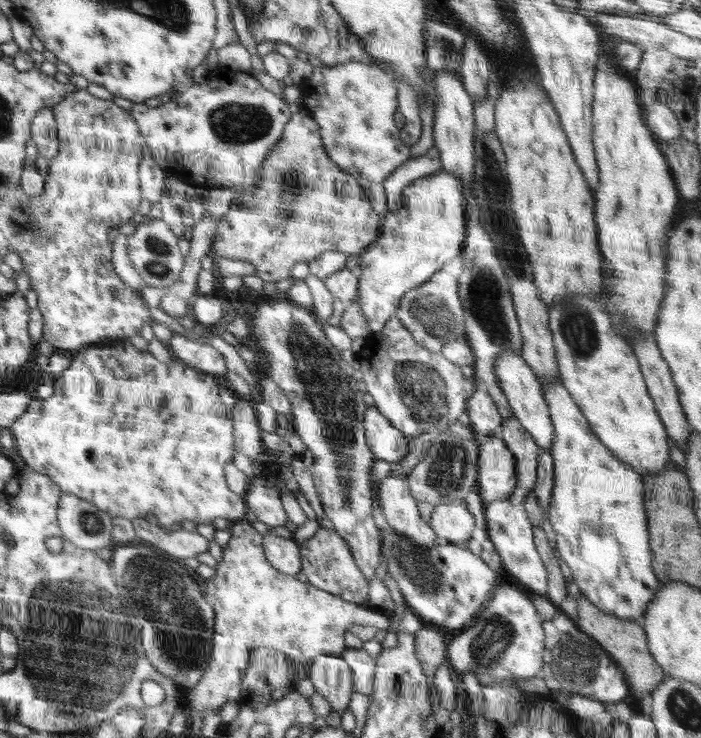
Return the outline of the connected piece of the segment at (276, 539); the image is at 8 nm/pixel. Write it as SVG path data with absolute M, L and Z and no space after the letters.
M271 533L263 537L262 545L265 557L274 568L293 577L301 571L300 548L293 540Z

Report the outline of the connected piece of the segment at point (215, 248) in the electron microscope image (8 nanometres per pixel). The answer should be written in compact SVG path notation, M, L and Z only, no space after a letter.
M296 110L292 112L290 120L284 127L280 140L273 146L266 160L264 160L262 166L258 169L257 178L256 184L253 186L255 189L249 188L248 191L243 192L240 197L236 197L236 199L232 201L230 210L222 217L214 235L211 254L215 258L219 257L249 262L255 268L254 275L260 277L264 282L278 282L287 279L291 276L291 270L296 263L309 263L311 260L316 260L325 252L336 250L345 252L348 255L356 254L360 256L381 234L382 217L372 208L366 192L360 192L360 188L348 188L350 175L328 158L321 141L320 127L310 115L306 116Z

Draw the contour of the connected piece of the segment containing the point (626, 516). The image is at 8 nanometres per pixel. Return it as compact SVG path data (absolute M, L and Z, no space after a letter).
M561 381L542 385L541 391L550 408L550 421L554 427L554 446L549 452L555 472L548 512L556 533L555 549L560 553L560 561L566 573L579 586L581 594L596 608L619 619L638 622L661 585L652 568L647 514L643 503L643 478L598 441Z

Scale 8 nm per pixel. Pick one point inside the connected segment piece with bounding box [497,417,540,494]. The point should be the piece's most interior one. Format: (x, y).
(516, 438)

